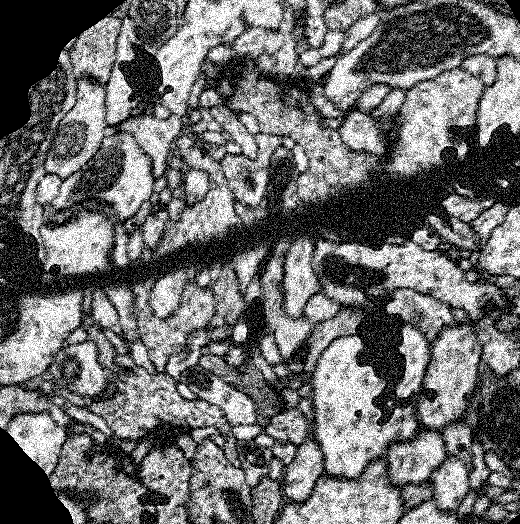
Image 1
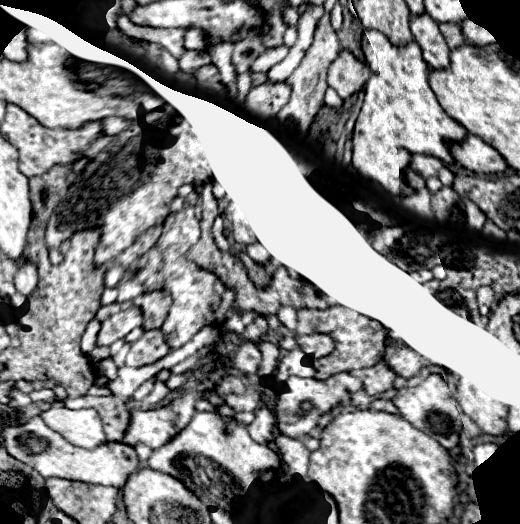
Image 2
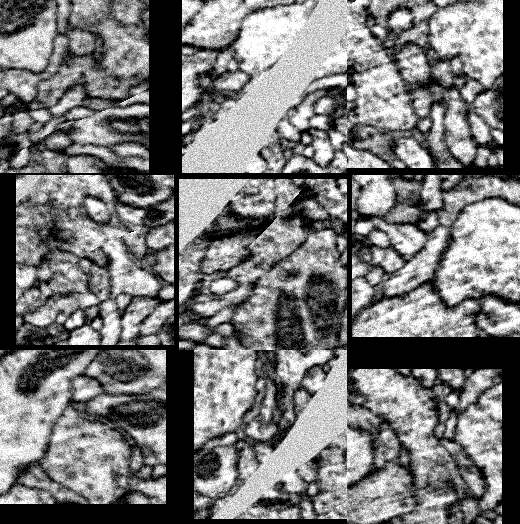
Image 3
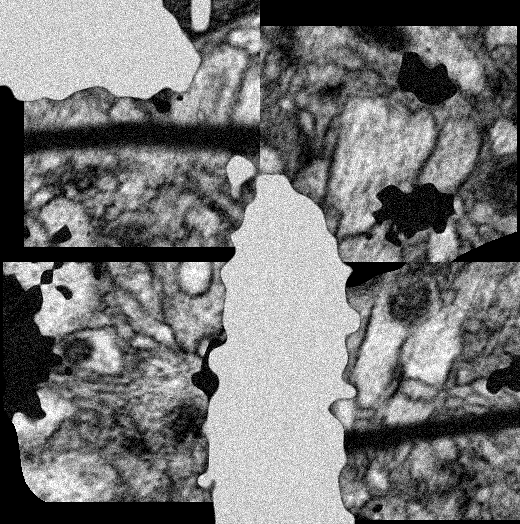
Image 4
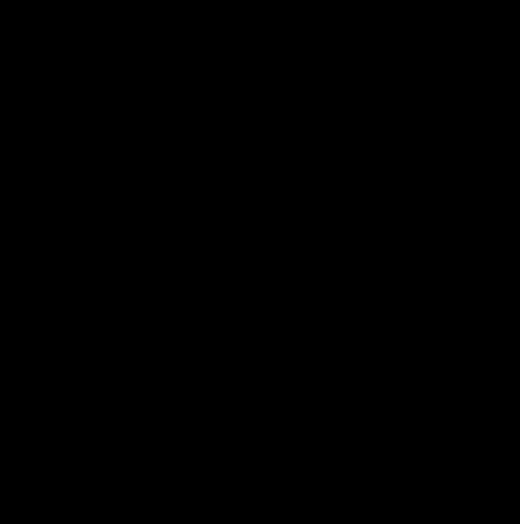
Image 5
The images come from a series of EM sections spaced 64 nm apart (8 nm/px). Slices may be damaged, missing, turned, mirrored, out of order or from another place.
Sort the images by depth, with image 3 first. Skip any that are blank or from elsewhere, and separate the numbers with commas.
3, 1, 4, 2

